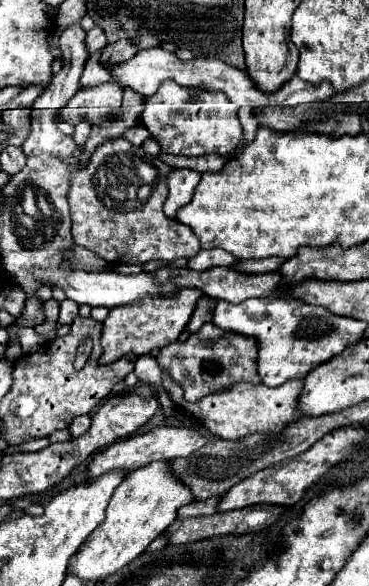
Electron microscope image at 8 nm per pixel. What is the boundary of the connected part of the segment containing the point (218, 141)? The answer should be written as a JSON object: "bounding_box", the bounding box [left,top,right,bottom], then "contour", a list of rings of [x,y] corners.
{"bounding_box":[143,81,243,157],"contour":[[[165,81],[153,97],[145,99],[143,125],[153,133],[163,153],[187,157],[199,157],[207,153],[233,153],[243,135],[241,123],[237,119],[237,107],[227,99],[225,93],[213,91],[199,91],[197,101],[187,103],[193,93],[195,89],[175,85],[175,81]]]}

